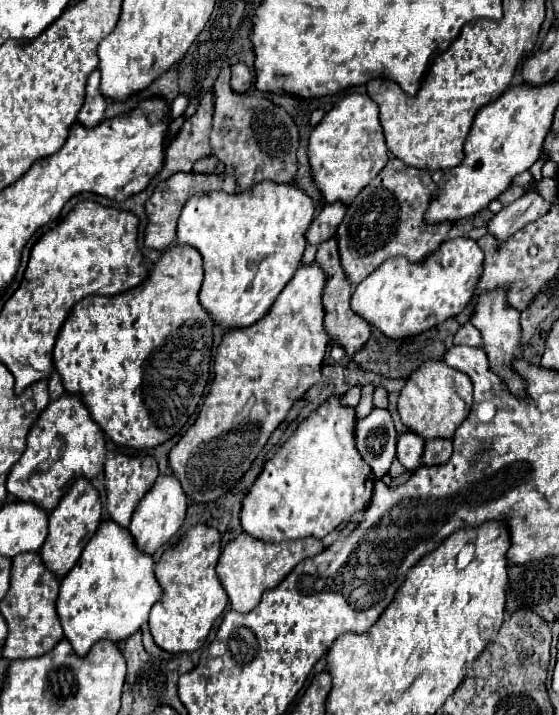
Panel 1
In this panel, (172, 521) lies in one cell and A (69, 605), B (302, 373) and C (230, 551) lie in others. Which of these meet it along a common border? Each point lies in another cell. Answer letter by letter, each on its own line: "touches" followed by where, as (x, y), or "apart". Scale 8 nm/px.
A: touches (135, 543)
B: touches (181, 486)
C: apart

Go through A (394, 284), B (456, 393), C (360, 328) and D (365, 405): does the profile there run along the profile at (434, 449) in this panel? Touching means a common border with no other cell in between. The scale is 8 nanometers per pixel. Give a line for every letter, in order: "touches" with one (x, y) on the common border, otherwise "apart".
A: apart
B: touches (439, 437)
C: apart
D: apart

